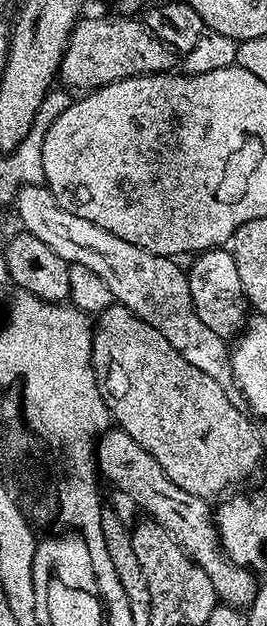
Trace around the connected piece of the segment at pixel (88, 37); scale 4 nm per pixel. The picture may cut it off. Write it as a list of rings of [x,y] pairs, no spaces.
[[[122,17],[126,19],[86,19],[75,23],[70,33],[70,44],[62,54],[62,65],[60,68],[61,82],[66,82],[67,88],[79,87],[79,92],[89,93],[97,88],[106,87],[115,83],[118,79],[127,79],[133,75],[160,75],[175,70],[174,48],[161,43],[160,40],[146,28],[145,22],[134,20],[134,17]]]

